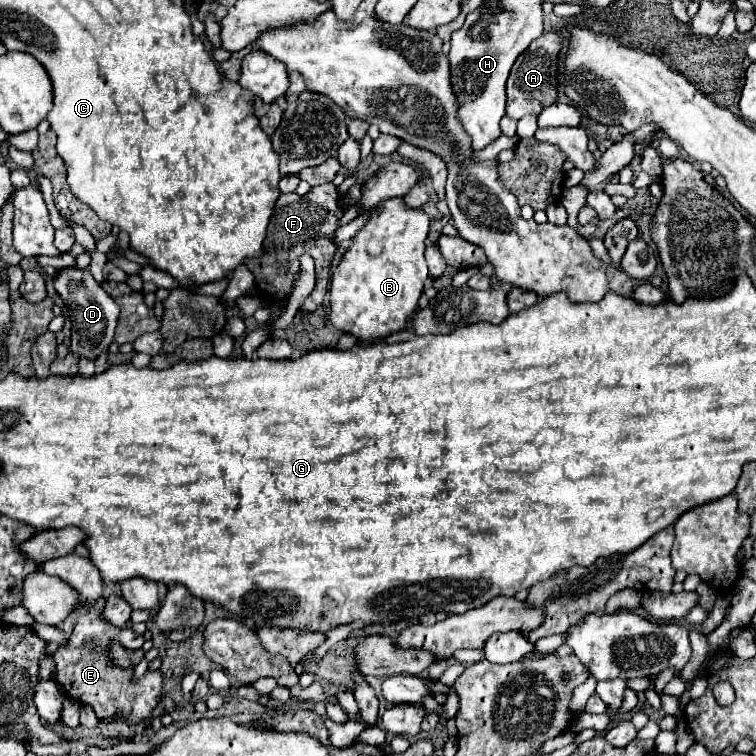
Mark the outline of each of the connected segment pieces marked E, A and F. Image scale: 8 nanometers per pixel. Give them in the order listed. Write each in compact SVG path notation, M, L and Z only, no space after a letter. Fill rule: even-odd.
M80 614L66 648L60 648L56 656L52 656L56 662L54 680L60 684L68 698L92 706L100 720L124 720L132 726L138 726L140 722L150 720L162 698L162 672L148 670L142 678L134 678L134 668L120 668L112 664L112 642L118 642L128 650L138 650L144 644L144 636L136 634L132 628L112 626L102 614Z
M544 32L540 38L536 38L532 42L532 46L520 54L520 58L514 62L508 84L506 84L506 92L508 92L508 100L506 100L506 114L514 120L520 120L526 114L540 114L544 106L550 106L556 102L558 92L556 92L556 74L554 74L554 66L556 66L556 58L558 52L562 48L562 38L556 32Z
M320 184L314 186L308 196L298 196L298 194L282 194L276 202L274 214L270 218L268 226L268 236L262 248L262 256L250 258L244 264L252 270L256 278L256 288L264 298L264 292L274 300L274 302L286 302L290 292L292 292L292 282L298 274L298 258L308 252L316 260L316 288L314 292L306 298L304 310L314 312L316 308L322 306L328 280L322 278L322 268L328 268L334 260L336 254L336 244L334 244L334 232L338 228L338 220L342 216L342 210L338 208L338 194L336 186L332 184Z

